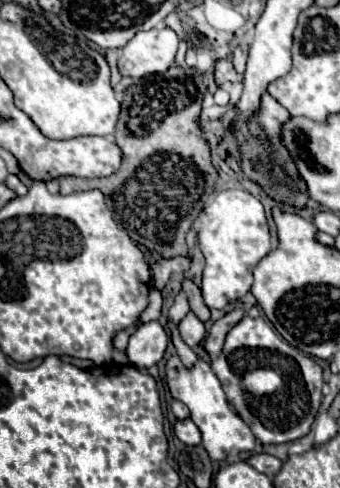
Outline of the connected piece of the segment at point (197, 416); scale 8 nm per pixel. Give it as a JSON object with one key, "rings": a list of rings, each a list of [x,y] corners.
{"rings":[[[173,356],[167,362],[167,384],[171,390],[171,396],[183,404],[187,404],[187,408],[191,410],[191,420],[197,424],[197,428],[203,434],[203,448],[209,452],[211,460],[225,460],[229,456],[231,450],[237,452],[253,452],[257,450],[257,438],[253,436],[251,428],[241,420],[241,416],[237,416],[237,412],[233,412],[233,408],[229,406],[225,392],[221,388],[221,382],[217,380],[217,376],[213,374],[211,366],[203,360],[197,360],[197,364],[187,370],[179,356]]]}

